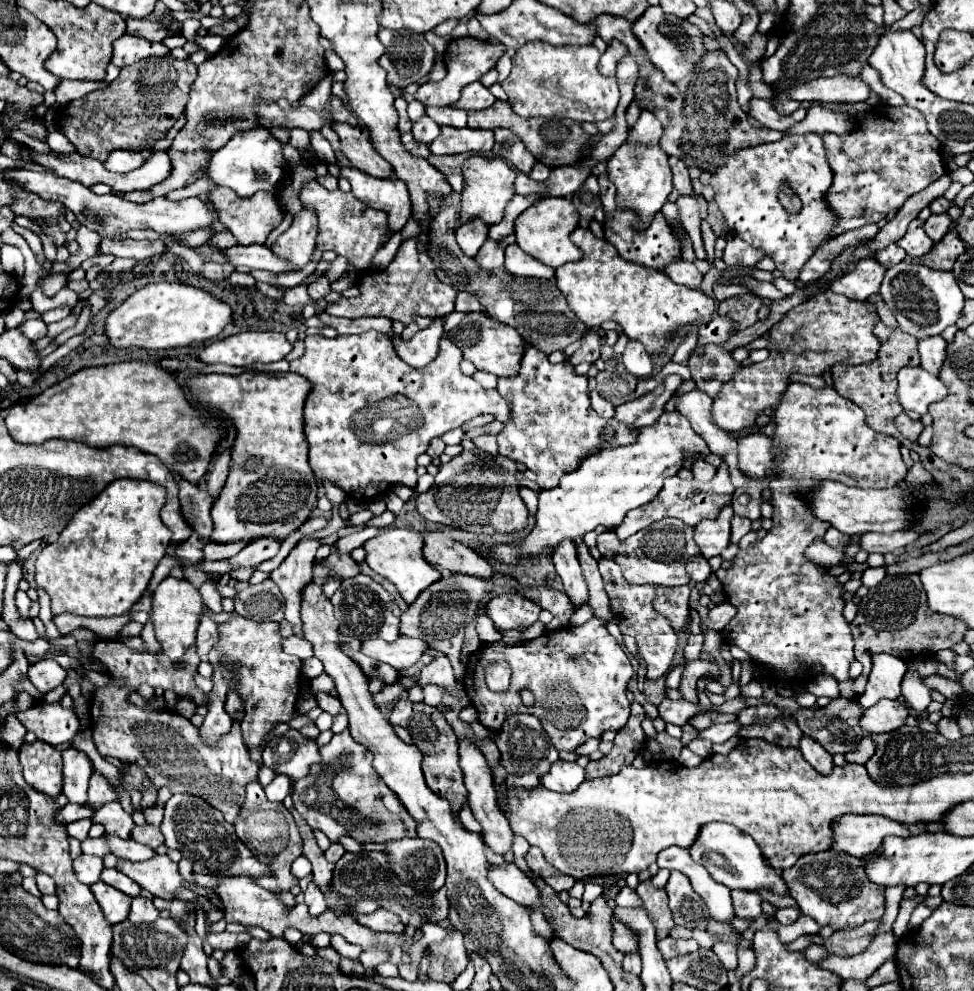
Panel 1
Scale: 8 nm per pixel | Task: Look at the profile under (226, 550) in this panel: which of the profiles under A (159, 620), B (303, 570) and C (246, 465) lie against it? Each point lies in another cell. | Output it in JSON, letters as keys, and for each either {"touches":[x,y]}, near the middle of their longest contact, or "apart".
{"A":"apart","B":"apart","C":{"touches":[232,540]}}

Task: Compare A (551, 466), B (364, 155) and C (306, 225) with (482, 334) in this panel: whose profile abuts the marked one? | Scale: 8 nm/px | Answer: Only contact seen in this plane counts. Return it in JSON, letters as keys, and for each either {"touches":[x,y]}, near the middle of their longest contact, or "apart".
{"A":{"touches":[519,367]},"B":"apart","C":"apart"}

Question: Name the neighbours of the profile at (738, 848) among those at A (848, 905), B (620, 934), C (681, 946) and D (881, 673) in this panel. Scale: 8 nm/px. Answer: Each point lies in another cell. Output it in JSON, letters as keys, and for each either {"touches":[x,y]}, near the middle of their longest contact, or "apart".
{"A":{"touches":[785,882]},"B":"apart","C":"apart","D":"apart"}

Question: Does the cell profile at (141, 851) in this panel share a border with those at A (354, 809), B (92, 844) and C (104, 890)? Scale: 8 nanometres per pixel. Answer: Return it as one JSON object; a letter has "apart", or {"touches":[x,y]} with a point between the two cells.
{"A":"apart","B":{"touches":[107,843]},"C":"apart"}

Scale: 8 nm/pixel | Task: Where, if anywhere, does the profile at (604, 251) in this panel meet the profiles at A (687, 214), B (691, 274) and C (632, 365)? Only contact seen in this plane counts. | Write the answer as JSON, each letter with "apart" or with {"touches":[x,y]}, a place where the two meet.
{"A":"apart","B":{"touches":[679,283]},"C":{"touches":[642,345]}}

